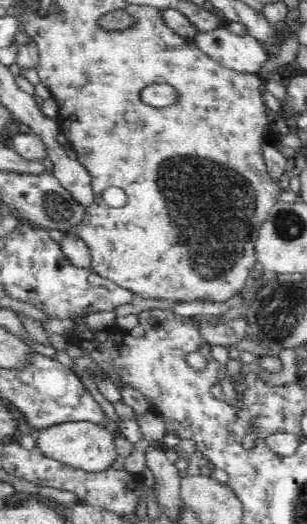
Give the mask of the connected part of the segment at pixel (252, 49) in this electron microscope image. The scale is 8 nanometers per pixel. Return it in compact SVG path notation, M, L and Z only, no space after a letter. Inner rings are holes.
M225 24L201 31L194 37L194 42L212 59L236 73L259 76L271 58L270 51L258 38L250 34L233 35Z

